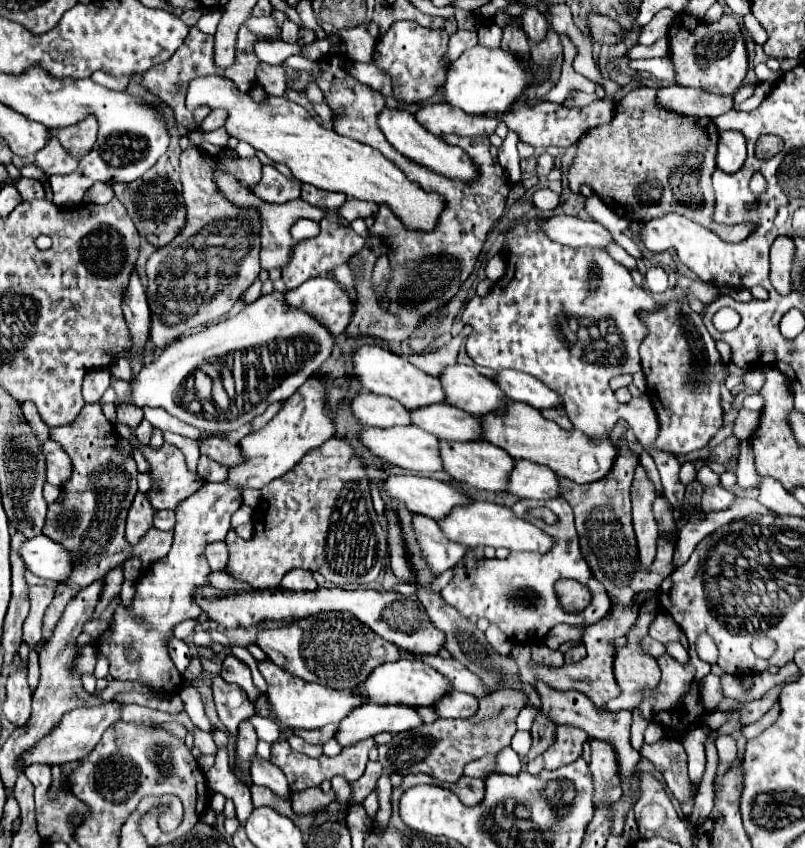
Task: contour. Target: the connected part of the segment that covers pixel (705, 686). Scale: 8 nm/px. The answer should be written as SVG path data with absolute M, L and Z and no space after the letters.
M707 674L707 676L701 680L701 696L703 696L705 710L711 712L713 706L717 706L719 700L723 698L723 694L721 694L721 684L719 684L719 676Z

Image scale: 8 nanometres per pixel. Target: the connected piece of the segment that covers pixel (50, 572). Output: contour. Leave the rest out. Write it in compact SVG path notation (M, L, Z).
M39 534L25 542L21 546L21 556L25 560L27 570L31 570L39 578L51 578L51 580L67 580L73 570L73 554L59 546L59 542L47 538L45 534Z

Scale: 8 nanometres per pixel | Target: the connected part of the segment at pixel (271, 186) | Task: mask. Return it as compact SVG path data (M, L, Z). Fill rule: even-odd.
M263 166L263 178L251 190L255 196L259 196L265 202L283 204L283 202L299 198L301 182L285 178L275 166Z

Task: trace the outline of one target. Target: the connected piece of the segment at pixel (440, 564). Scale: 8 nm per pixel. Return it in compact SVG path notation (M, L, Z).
M413 514L413 530L421 546L421 552L425 556L425 564L435 576L453 568L467 552L467 546L447 540L447 536L439 530L433 518L427 518L423 514Z

